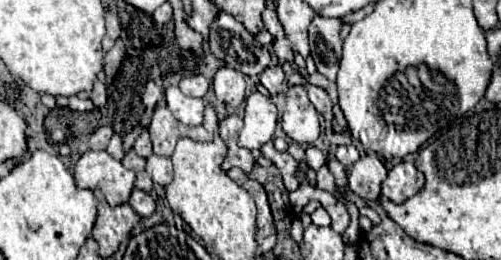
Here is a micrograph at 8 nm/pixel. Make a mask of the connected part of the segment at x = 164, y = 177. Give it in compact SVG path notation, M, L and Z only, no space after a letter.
M150 155L146 159L146 173L158 185L168 185L172 181L172 161L168 157Z

